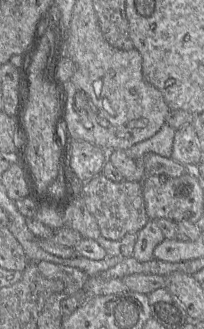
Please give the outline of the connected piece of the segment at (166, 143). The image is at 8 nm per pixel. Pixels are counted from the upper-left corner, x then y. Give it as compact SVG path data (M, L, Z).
M165 123L154 136L125 151L135 161L138 170L143 170L145 174L143 156L146 153L156 153L163 157L171 157L175 132L174 128Z

